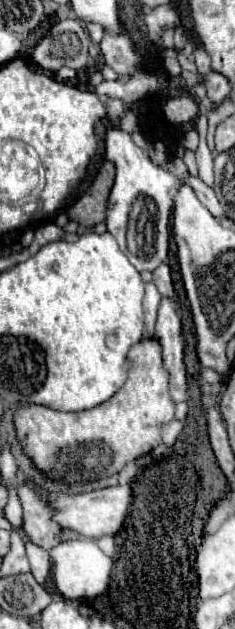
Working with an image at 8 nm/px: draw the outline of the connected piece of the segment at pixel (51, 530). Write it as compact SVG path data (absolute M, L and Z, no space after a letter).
M26 484L18 488L18 498L24 508L22 530L26 532L30 542L44 550L50 550L54 548L54 544L60 544L64 530L52 520L56 510L48 502L40 500L40 496L34 494Z

